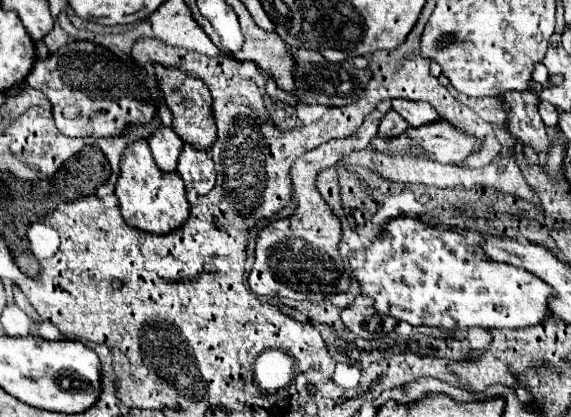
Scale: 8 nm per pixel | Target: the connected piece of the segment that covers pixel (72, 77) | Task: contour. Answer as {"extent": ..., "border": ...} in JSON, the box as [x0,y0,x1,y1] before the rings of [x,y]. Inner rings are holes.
{"extent":[26,41,164,137],"border":[[[90,41],[66,43],[54,55],[38,59],[32,73],[26,79],[26,85],[42,91],[50,99],[56,127],[66,137],[120,137],[124,135],[128,125],[150,123],[158,113],[158,105],[164,103],[156,75],[148,75],[144,69],[140,69],[138,61],[118,57],[110,49],[104,51],[102,47]]]}

